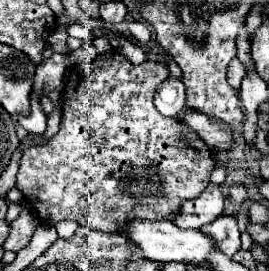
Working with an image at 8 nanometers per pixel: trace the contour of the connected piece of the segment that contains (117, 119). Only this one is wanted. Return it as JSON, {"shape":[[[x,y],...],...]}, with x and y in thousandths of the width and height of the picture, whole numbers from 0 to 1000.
{"shape":[[[398,188],[383,203],[361,203],[346,225],[323,232],[294,232],[264,247],[257,269],[257,299],[234,328],[234,454],[212,498],[197,498],[182,513],[175,535],[160,542],[115,542],[86,565],[78,579],[78,616],[63,638],[63,697],[86,712],[108,771],[130,771],[130,793],[160,815],[160,823],[219,823],[219,815],[249,815],[271,808],[294,830],[338,838],[353,852],[375,860],[450,860],[465,852],[494,815],[636,815],[665,793],[665,771],[680,756],[680,742],[695,734],[725,734],[770,683],[777,683],[777,653],[799,624],[799,594],[792,594],[792,557],[755,528],[755,513],[673,439],[628,439],[613,424],[599,424],[576,402],[569,358],[576,358],[576,328],[569,314],[599,314],[613,292],[628,284],[628,247],[613,232],[576,232],[576,225],[532,225],[517,240],[480,232],[450,196],[435,188]]]}

